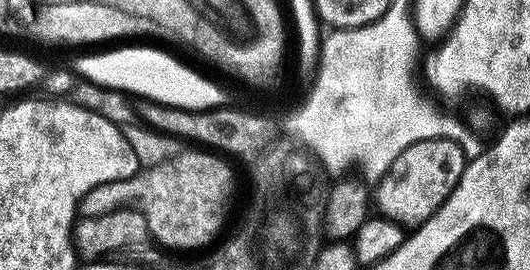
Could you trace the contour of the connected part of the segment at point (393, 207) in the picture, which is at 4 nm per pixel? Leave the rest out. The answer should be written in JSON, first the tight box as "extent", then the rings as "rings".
{"extent":[375,139,466,225],"rings":[[[423,139],[410,145],[375,184],[379,214],[399,225],[424,223],[450,197],[466,166],[465,148],[452,139]]]}

